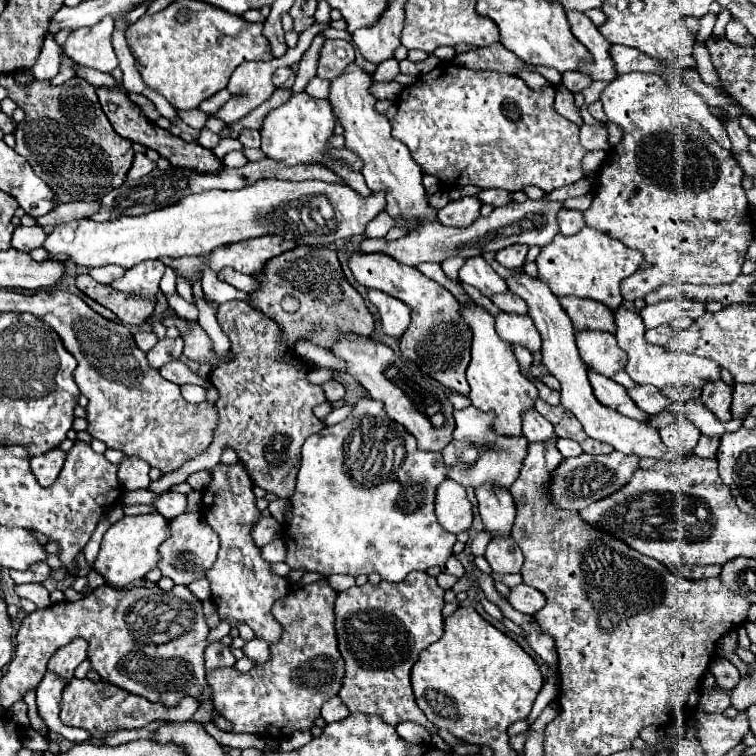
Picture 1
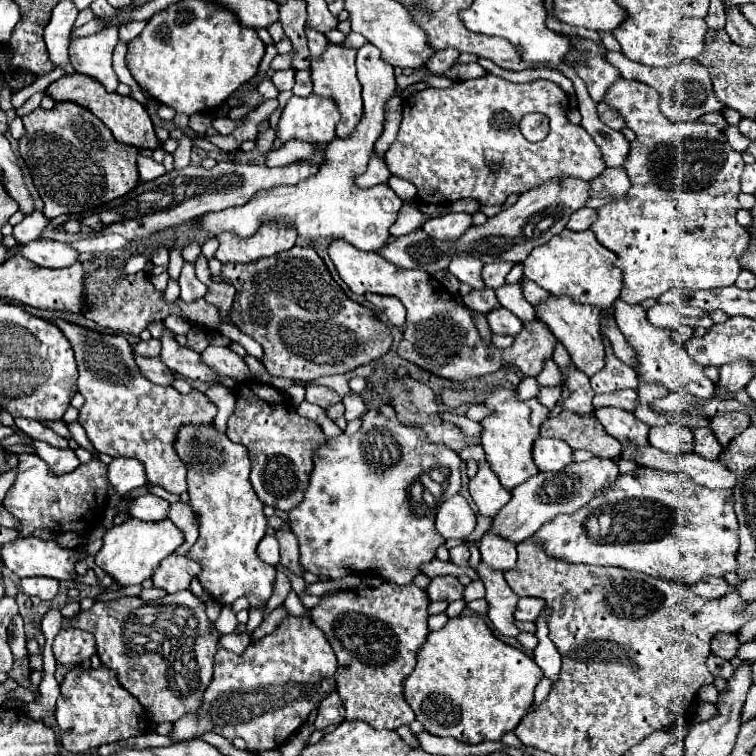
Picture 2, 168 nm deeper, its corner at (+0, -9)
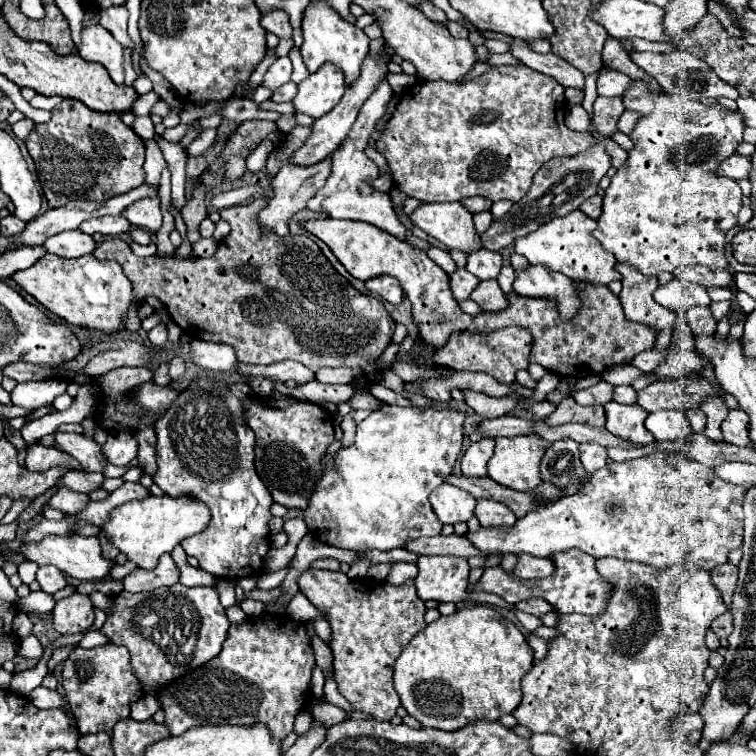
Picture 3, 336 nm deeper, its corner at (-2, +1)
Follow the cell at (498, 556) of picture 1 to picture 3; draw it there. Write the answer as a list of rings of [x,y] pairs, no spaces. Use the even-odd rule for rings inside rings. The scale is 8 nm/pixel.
[[[477,500],[475,516],[483,528],[499,528],[499,526],[511,528],[511,524],[515,524],[517,520],[509,508],[493,500]]]

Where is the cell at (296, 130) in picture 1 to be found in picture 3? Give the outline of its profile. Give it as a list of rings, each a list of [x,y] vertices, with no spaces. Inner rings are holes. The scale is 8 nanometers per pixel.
[[[323,64],[323,68],[299,82],[297,96],[293,98],[295,114],[307,114],[317,120],[341,100],[343,92],[343,72],[333,64]]]

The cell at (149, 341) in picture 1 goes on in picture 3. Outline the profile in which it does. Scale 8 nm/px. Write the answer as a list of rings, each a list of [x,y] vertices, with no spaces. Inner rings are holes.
[[[163,324],[155,326],[151,332],[149,332],[149,340],[153,346],[163,346],[167,342],[167,328]]]

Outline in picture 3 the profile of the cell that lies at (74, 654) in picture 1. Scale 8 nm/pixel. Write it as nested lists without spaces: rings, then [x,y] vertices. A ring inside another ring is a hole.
[[[73,594],[69,598],[63,598],[53,608],[53,628],[63,634],[85,634],[91,630],[95,620],[93,604],[89,596]]]

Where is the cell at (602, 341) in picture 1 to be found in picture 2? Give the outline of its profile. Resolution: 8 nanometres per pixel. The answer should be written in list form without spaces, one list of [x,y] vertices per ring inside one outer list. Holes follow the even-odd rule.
[[[551,294],[547,300],[533,304],[535,316],[543,320],[553,336],[567,348],[573,364],[577,370],[585,372],[587,376],[593,376],[605,366],[605,350],[603,350],[603,340],[599,334],[599,322],[603,316],[603,310],[597,306],[587,306],[587,304],[577,304],[569,296],[555,296]]]

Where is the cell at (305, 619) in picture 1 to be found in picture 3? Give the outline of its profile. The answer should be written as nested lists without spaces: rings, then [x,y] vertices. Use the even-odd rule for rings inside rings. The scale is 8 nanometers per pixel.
[[[261,614],[247,618],[243,624],[231,624],[223,650],[205,666],[193,670],[185,678],[169,684],[159,702],[165,712],[165,724],[171,736],[181,736],[193,726],[251,726],[265,724],[275,740],[283,740],[293,730],[293,720],[301,710],[303,696],[309,692],[311,674],[315,668],[315,654],[311,648],[311,636],[307,636],[305,622],[295,622],[289,614]]]

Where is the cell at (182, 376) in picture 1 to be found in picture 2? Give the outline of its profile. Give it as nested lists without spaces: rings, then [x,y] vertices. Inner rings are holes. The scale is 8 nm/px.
[[[133,350],[133,356],[135,356],[135,362],[139,366],[139,372],[153,384],[161,384],[161,386],[169,386],[173,382],[173,374],[169,372],[169,368],[163,364],[163,360],[159,356],[155,358],[145,358],[145,356],[139,356],[135,350]]]

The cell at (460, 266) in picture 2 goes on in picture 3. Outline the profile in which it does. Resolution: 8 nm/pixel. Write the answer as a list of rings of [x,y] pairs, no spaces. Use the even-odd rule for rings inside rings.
[[[435,202],[415,210],[411,222],[449,250],[461,250],[467,256],[483,248],[473,226],[473,214],[459,202]]]

